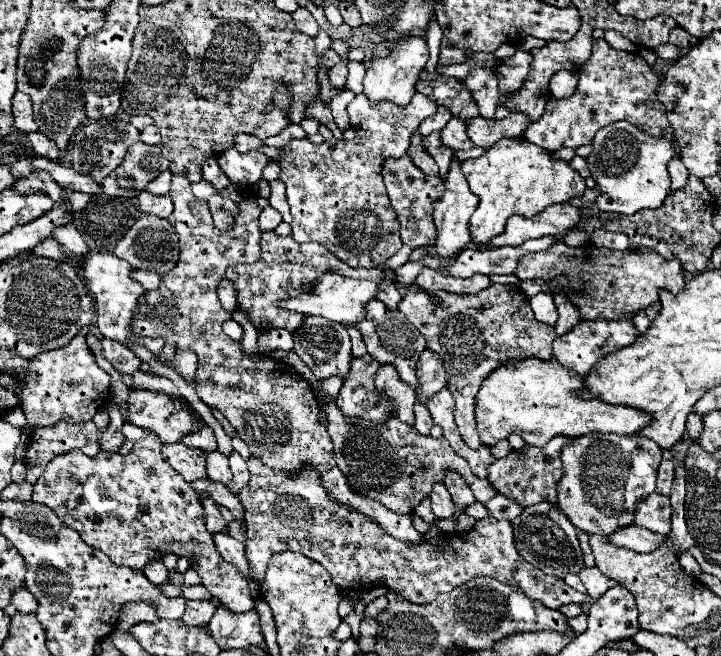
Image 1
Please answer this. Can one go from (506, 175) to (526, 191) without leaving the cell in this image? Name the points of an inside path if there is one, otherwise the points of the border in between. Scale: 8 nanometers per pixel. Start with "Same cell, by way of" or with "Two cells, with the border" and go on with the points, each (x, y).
Same cell, by way of (516, 177)

